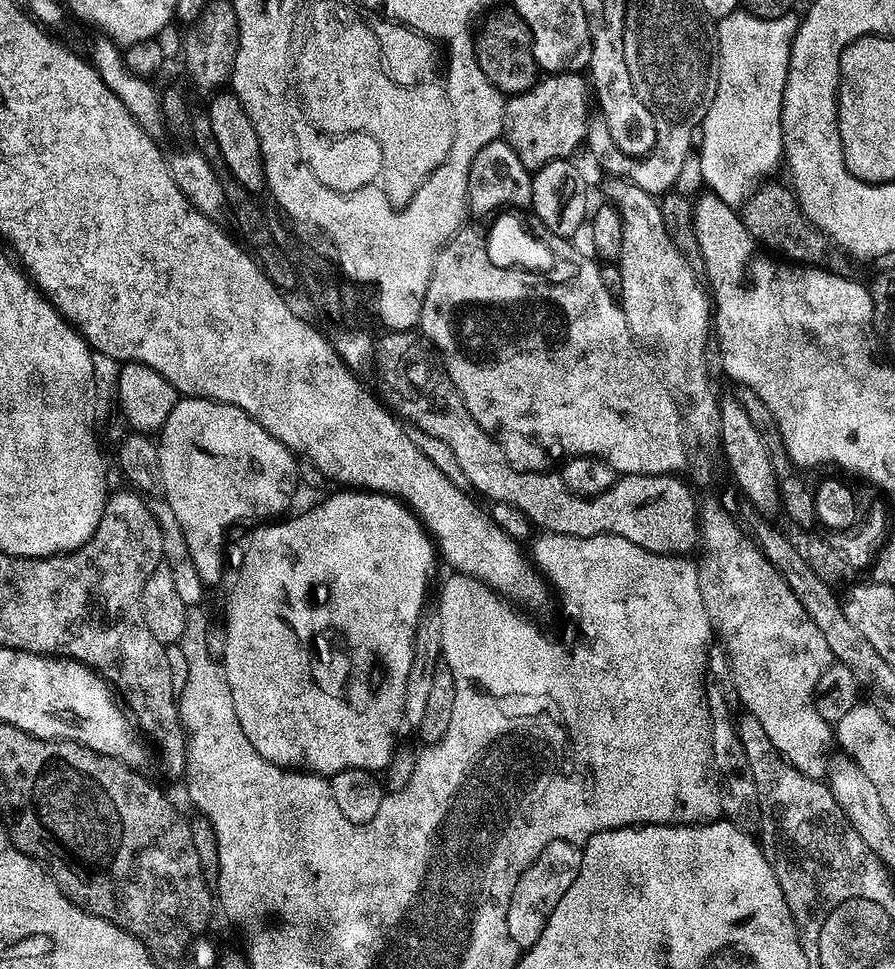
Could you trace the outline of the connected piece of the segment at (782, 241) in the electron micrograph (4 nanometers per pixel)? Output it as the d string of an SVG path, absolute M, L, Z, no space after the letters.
M772 183L761 184L742 206L742 219L746 230L750 230L757 245L763 246L769 253L777 252L780 255L777 257L785 261L797 266L823 265L824 255L827 254L828 248L830 249L828 237L808 221L808 216L800 209L796 193L791 187L783 188L780 184Z

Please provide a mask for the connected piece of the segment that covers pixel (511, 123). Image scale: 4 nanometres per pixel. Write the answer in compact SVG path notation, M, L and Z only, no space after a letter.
M581 73L545 75L525 92L509 95L505 99L503 139L507 140L514 154L518 154L518 162L530 170L571 157L571 152L579 144L581 147L588 138L588 100L590 104L590 84Z

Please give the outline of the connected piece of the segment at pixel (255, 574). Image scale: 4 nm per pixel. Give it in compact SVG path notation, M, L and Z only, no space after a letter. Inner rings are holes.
M336 490L333 496L325 498L321 504L313 506L309 512L296 516L293 520L281 519L279 522L269 523L267 526L260 526L256 533L248 540L248 549L244 552L244 561L240 564L240 573L236 576L236 585L232 588L232 597L228 600L228 633L224 636L224 660L222 656L222 667L226 674L226 682L230 686L230 698L234 698L234 714L238 714L238 722L242 726L242 734L250 738L250 746L266 758L266 762L274 762L280 768L291 768L293 770L307 770L315 775L330 778L342 770L357 768L366 770L373 774L380 774L385 771L388 765L397 755L396 731L404 724L404 703L406 702L406 678L410 678L410 662L414 662L414 650L416 649L416 631L420 626L424 612L424 595L428 592L428 579L432 576L432 567L438 564L438 549L431 536L428 535L419 516L404 503L394 496L385 496L382 492L370 492L367 490Z

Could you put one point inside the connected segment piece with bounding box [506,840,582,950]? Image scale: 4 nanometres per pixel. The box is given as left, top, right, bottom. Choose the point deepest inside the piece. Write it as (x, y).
(539, 888)

